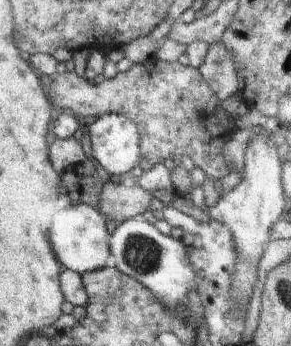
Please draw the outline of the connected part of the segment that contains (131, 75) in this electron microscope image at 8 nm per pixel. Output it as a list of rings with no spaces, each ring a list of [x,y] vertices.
[[[152,57],[107,80],[89,82],[65,70],[55,73],[51,81],[48,99],[61,109],[73,111],[77,118],[120,114],[133,121],[139,133],[140,155],[151,166],[163,164],[166,159],[190,157],[213,181],[230,173],[224,146],[237,131],[236,123],[223,109],[222,101],[210,91],[197,68]]]

